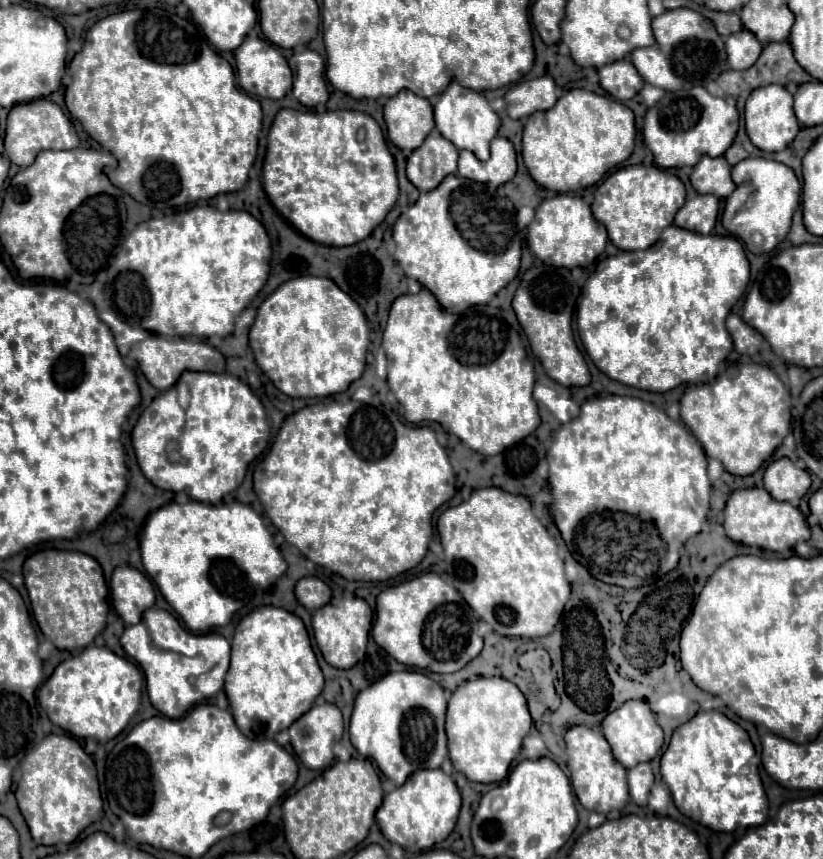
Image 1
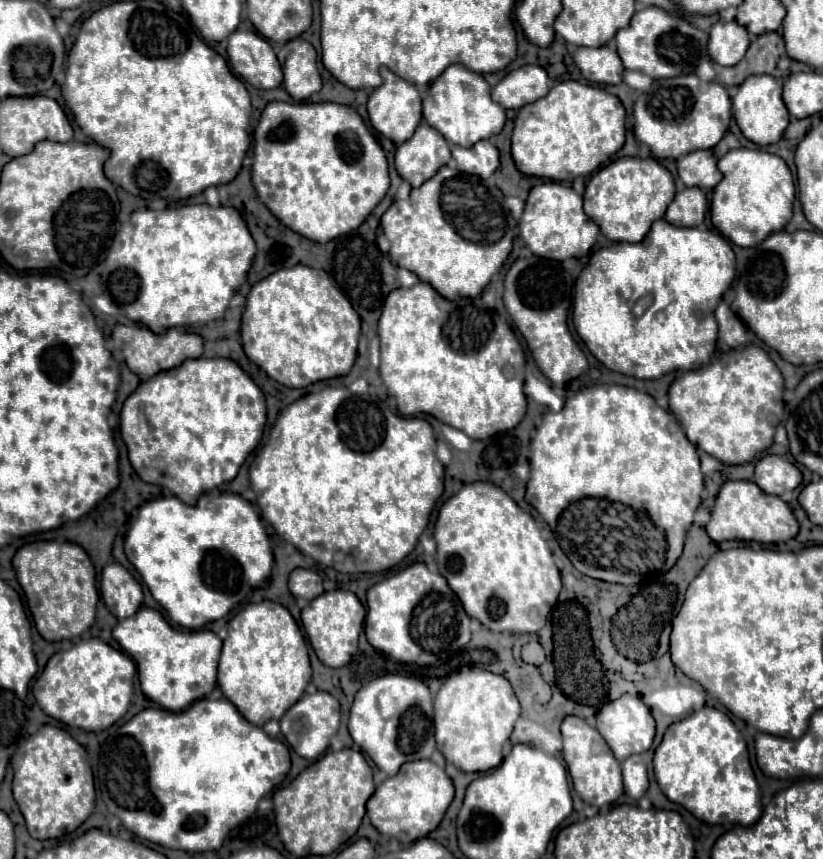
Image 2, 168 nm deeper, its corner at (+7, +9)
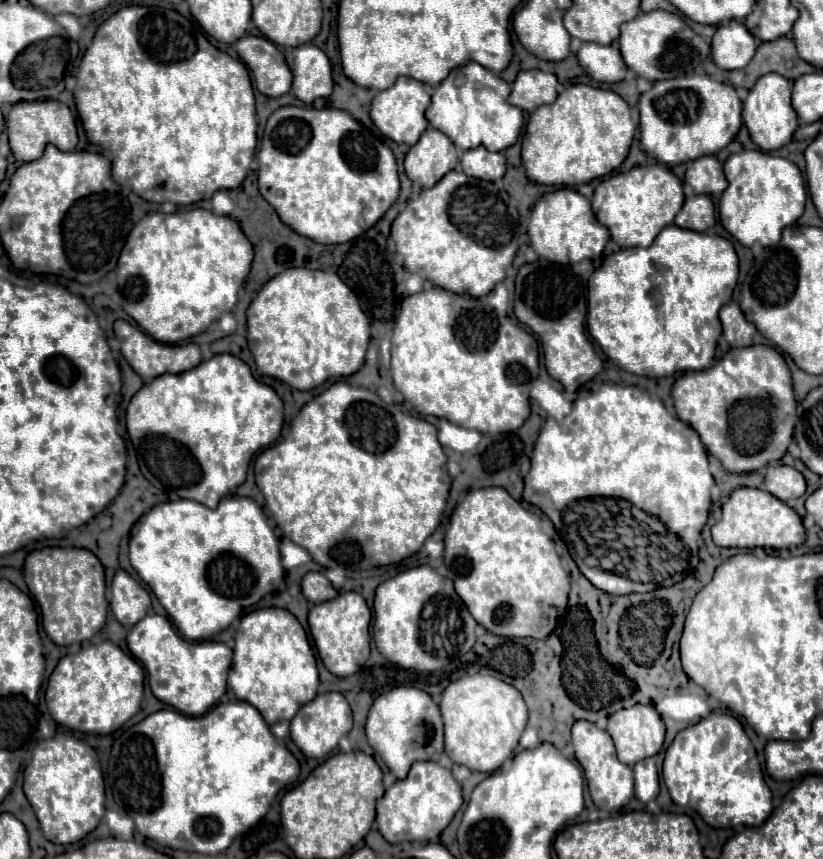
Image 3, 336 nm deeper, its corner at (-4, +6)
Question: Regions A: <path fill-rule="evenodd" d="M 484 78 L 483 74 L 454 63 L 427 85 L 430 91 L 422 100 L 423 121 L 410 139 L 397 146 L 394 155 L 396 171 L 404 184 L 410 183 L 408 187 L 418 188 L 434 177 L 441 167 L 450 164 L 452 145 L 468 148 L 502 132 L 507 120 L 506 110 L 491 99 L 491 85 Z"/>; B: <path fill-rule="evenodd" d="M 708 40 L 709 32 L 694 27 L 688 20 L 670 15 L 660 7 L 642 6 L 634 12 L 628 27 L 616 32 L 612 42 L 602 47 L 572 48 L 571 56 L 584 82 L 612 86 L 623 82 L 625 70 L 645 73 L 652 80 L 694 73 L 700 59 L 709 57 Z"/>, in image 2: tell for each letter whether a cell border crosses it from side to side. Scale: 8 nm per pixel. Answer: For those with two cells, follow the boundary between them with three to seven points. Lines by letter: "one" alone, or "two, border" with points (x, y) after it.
A: two, border (423, 121), (433, 127), (451, 145)
B: two, border (611, 42), (614, 44), (614, 48), (625, 69)

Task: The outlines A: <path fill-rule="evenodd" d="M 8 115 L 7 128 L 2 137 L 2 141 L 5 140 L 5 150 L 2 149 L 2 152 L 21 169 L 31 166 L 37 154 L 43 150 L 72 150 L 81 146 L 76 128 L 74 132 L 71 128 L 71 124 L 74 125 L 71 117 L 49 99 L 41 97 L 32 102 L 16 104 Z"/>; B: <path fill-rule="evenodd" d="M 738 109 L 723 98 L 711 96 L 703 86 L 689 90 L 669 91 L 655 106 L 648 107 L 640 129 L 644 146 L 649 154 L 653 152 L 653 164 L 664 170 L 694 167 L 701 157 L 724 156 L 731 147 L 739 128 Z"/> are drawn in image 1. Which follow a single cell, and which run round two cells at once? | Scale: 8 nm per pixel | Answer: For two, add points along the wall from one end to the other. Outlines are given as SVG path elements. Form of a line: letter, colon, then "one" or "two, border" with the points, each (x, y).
A: one
B: one

